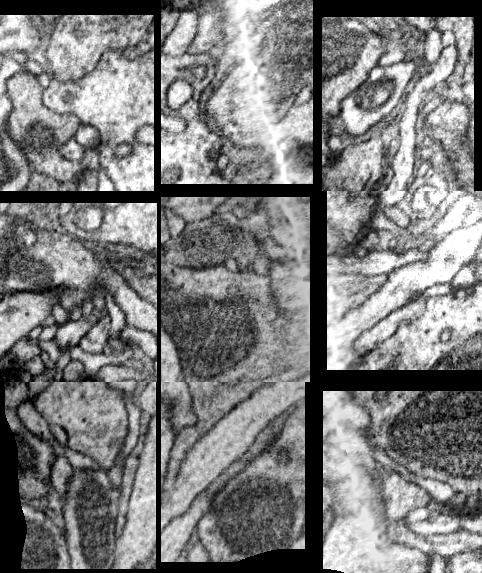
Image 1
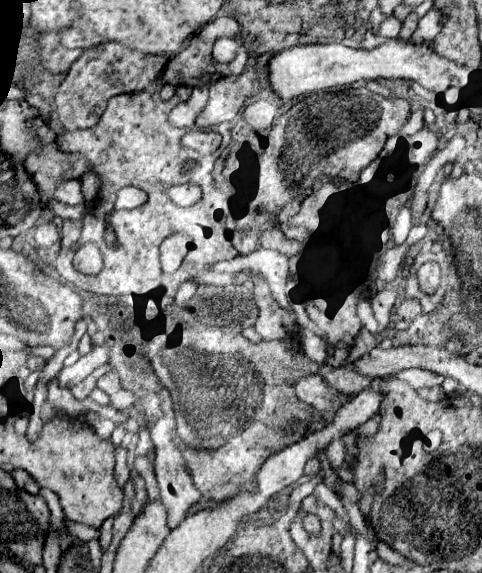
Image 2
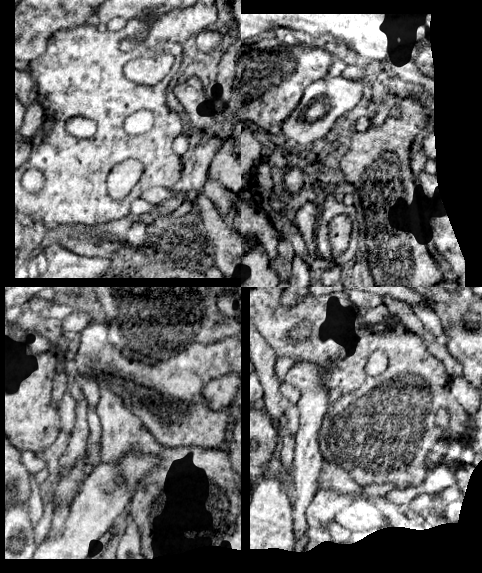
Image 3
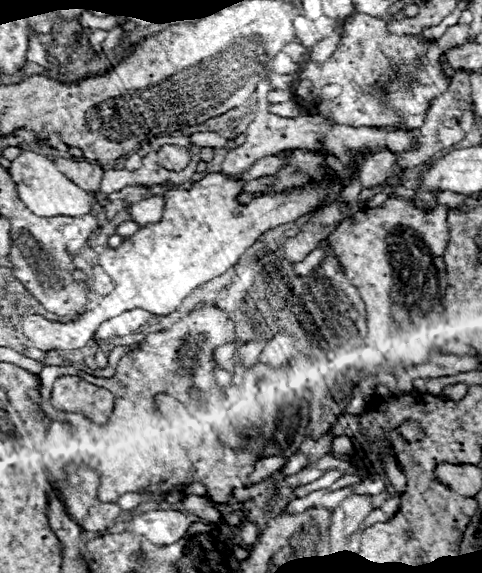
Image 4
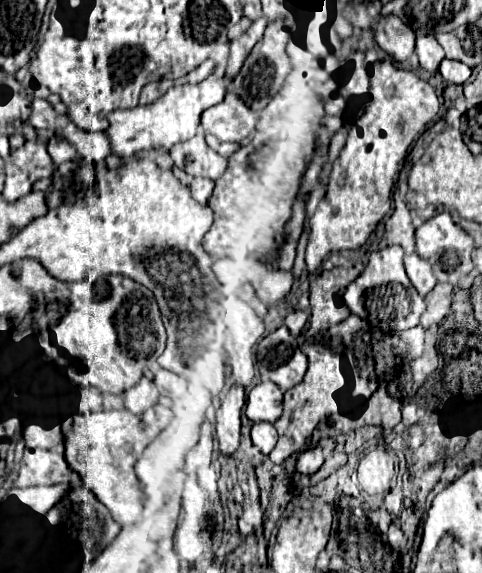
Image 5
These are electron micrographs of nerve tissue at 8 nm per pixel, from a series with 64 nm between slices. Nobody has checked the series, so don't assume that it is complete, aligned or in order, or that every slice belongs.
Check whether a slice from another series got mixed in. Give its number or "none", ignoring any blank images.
5

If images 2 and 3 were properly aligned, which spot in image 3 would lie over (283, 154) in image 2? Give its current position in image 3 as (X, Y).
(231, 82)

